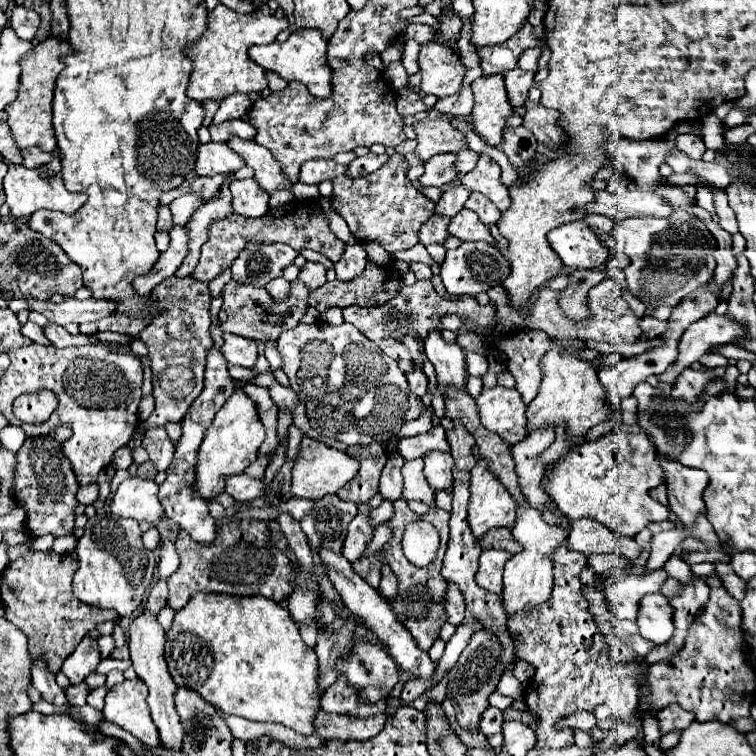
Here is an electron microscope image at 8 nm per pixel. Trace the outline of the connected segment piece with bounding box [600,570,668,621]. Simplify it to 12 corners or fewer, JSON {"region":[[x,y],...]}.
{"region":[[612,574],[601,584],[610,612],[635,621],[638,602],[668,574]]}

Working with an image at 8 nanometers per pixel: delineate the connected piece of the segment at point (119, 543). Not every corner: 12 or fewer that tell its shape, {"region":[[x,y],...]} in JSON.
{"region":[[90,518],[74,596],[134,614],[158,554],[136,520]]}

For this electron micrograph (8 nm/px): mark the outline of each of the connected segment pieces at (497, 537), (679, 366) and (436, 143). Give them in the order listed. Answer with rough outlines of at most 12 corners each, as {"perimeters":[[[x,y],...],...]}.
{"perimeters":[[[508,528],[486,532],[480,546],[504,548],[512,554],[522,546]],[[714,312],[678,342],[676,360],[658,380],[674,384],[712,346],[742,338],[746,328]],[[444,118],[414,122],[414,154],[428,162],[458,152],[464,134]]]}

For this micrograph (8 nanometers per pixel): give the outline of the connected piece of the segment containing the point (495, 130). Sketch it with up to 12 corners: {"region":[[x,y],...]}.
{"region":[[504,78],[472,82],[474,132],[488,144],[502,142],[500,130],[514,112]]}

